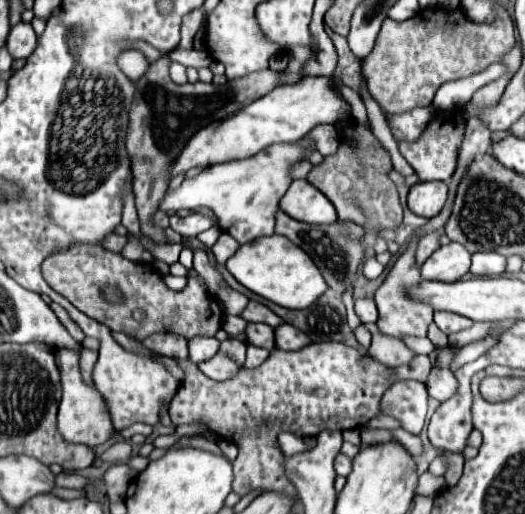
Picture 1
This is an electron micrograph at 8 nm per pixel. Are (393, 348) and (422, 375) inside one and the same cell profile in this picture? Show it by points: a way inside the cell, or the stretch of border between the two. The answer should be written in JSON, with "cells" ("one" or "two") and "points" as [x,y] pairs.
{"cells":"two","points":[[391,368],[401,367],[405,364],[410,364],[417,357],[417,354]]}

